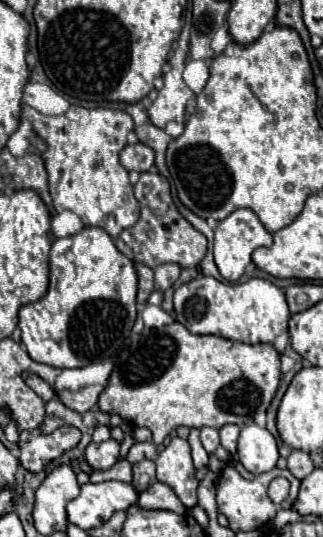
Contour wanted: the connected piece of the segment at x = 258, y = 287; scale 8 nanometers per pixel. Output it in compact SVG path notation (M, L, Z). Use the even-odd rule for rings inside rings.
M197 277L179 289L175 289L175 313L177 321L191 333L217 335L223 339L255 345L271 343L287 329L291 317L285 293L269 279L249 279L245 283L221 283L213 277Z

